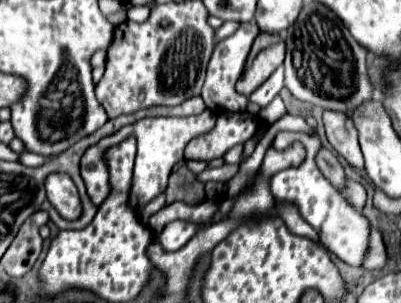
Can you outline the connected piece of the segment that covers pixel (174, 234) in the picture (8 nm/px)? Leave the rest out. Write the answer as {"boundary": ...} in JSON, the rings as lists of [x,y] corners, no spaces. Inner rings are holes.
{"boundary":[[[175,220],[168,223],[157,236],[164,251],[178,251],[186,245],[186,241],[196,233],[196,225],[192,222]]]}

